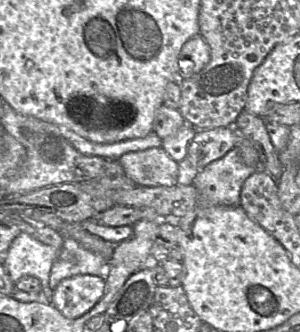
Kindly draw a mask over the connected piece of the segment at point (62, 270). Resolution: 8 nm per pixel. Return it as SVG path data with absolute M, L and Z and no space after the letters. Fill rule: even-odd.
M65 237L59 256L51 268L49 288L53 290L62 279L78 274L100 276L106 281L109 262L101 254L84 248L75 239Z

